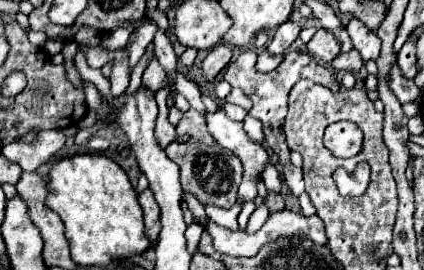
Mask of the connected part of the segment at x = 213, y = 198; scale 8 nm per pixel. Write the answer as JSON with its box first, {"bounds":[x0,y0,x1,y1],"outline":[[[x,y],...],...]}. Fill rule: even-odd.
{"bounds":[165,108,243,208],"outline":[[[193,108],[183,112],[183,116],[177,124],[177,134],[179,136],[190,134],[190,138],[187,142],[177,140],[171,142],[165,148],[165,154],[181,170],[183,192],[191,192],[197,200],[207,200],[203,204],[215,204],[219,208],[231,208],[235,198],[237,198],[237,186],[241,184],[243,178],[241,160],[235,154],[231,154],[229,150],[217,146],[217,142],[207,130],[203,115]]]}

